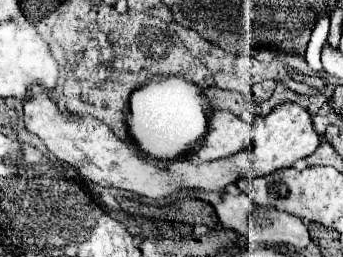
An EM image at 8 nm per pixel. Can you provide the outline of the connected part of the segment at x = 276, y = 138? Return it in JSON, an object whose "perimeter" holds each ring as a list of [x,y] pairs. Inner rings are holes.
{"perimeter":[[[34,84],[30,96],[24,102],[24,124],[26,130],[36,134],[44,146],[62,162],[74,166],[84,178],[104,188],[118,188],[128,190],[144,198],[162,200],[174,192],[182,190],[210,190],[218,192],[224,186],[236,182],[238,178],[258,178],[272,174],[280,168],[290,168],[294,162],[310,156],[316,152],[320,144],[320,136],[316,134],[308,110],[300,108],[298,104],[282,104],[276,106],[262,122],[252,122],[252,146],[230,156],[218,158],[212,162],[192,162],[188,158],[170,160],[166,168],[156,164],[154,160],[146,160],[138,154],[136,146],[122,142],[114,136],[114,132],[96,118],[78,116],[78,114],[64,114],[60,108],[50,100],[48,92]]]}

